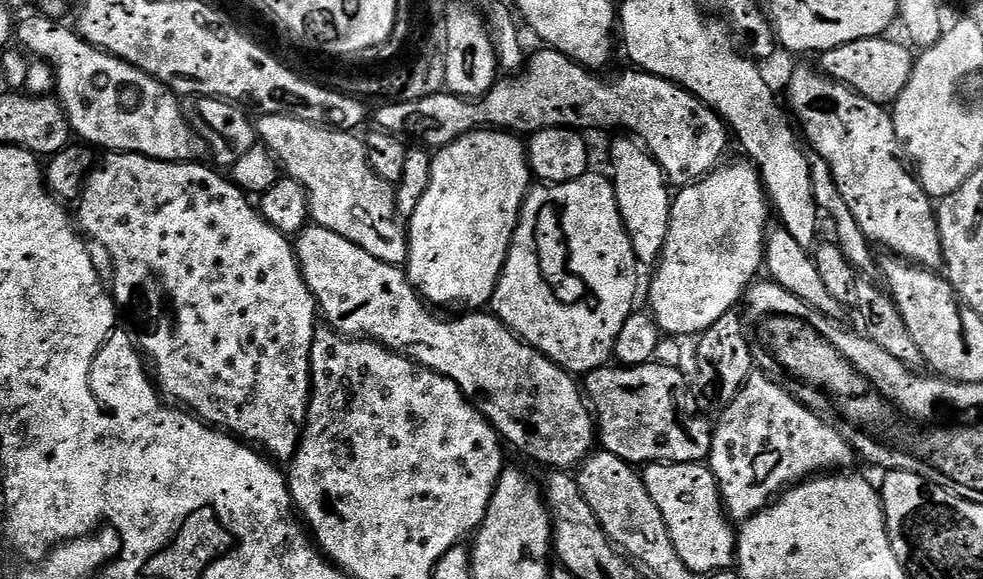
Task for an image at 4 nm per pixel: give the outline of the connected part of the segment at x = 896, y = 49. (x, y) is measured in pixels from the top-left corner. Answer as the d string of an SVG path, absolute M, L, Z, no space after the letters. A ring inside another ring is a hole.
M877 38L846 42L819 57L819 71L830 77L831 80L837 80L839 84L844 84L847 88L853 88L870 102L885 106L895 105L897 98L902 94L902 90L906 90L912 77L914 52L907 43L899 44L896 40L888 39Z

